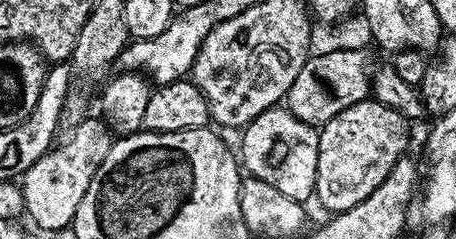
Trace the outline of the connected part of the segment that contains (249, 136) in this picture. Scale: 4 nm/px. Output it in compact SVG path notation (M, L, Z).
M276 107L253 118L242 133L241 165L250 176L269 183L269 187L277 187L281 195L289 195L294 201L307 203L312 200L319 150L319 129L316 126L301 123L285 107Z

